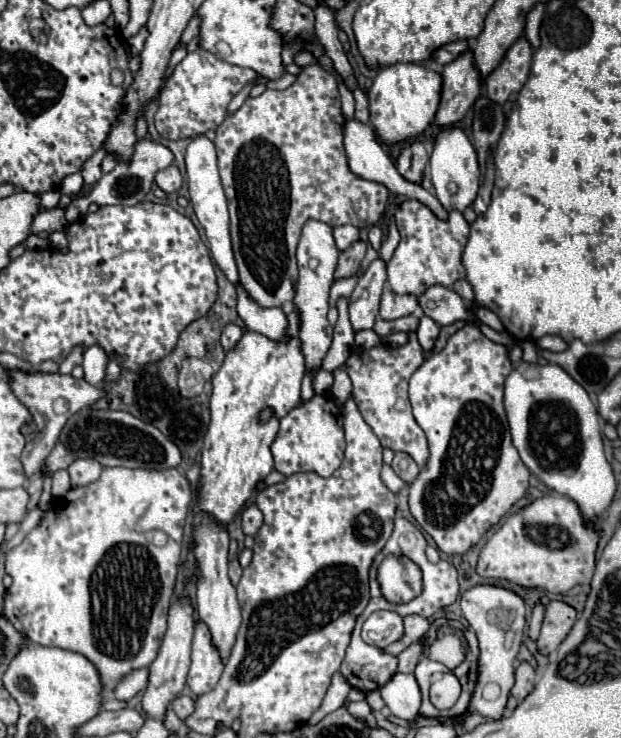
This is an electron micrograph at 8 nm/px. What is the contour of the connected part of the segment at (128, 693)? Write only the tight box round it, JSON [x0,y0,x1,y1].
[113,668,149,700]

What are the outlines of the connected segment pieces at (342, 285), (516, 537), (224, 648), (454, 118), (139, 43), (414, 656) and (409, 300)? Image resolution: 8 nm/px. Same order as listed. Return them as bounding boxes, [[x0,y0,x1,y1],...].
[[329,275,358,307],[477,494,599,594],[195,514,241,660],[435,50,485,126],[127,26,147,56],[397,642,423,674],[379,288,419,320]]

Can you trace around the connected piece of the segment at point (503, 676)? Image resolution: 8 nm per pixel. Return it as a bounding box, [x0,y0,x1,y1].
[461,586,527,720]

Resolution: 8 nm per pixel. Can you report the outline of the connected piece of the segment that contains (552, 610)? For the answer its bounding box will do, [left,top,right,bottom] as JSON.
[537,602,577,654]

